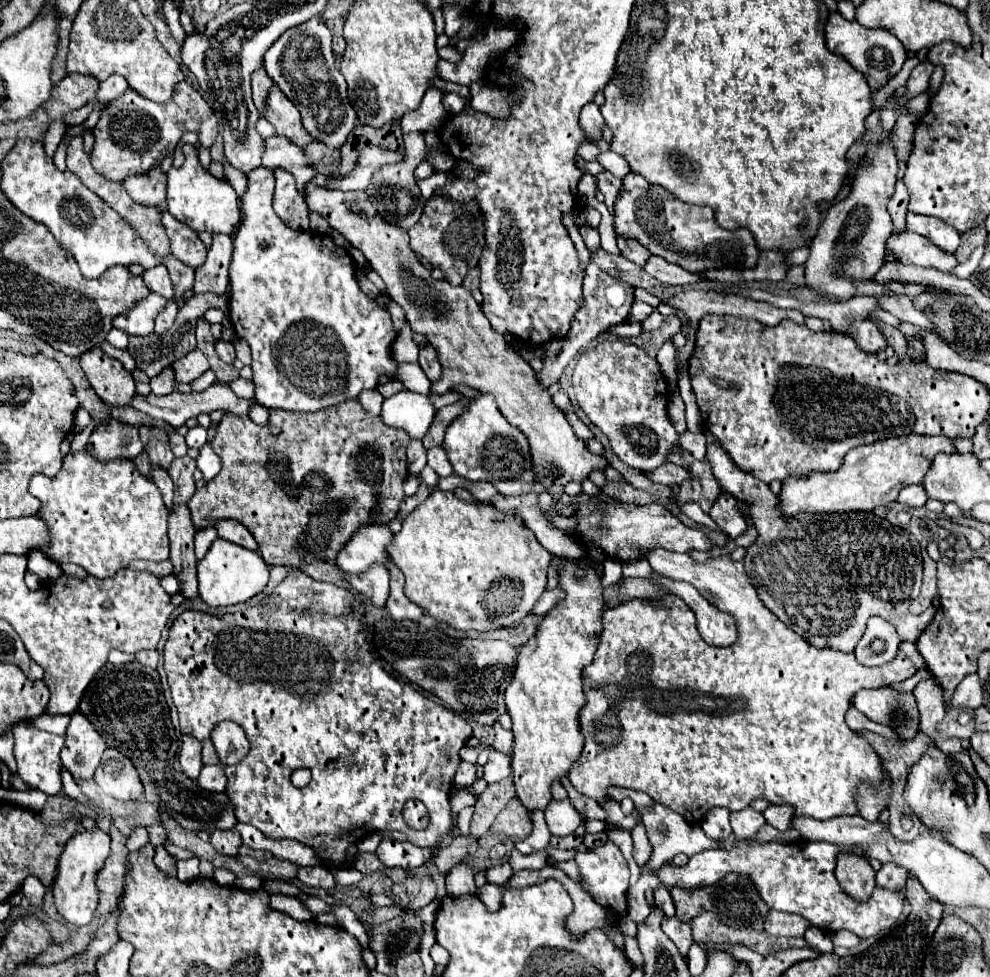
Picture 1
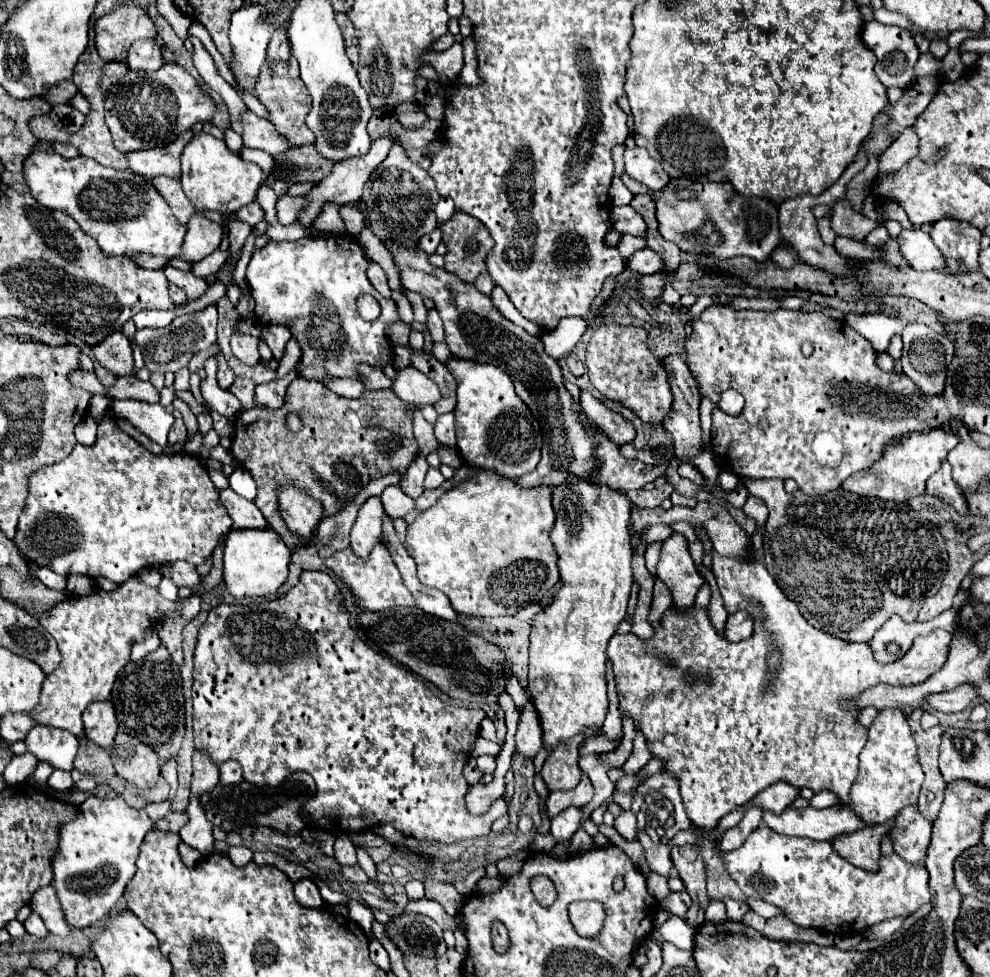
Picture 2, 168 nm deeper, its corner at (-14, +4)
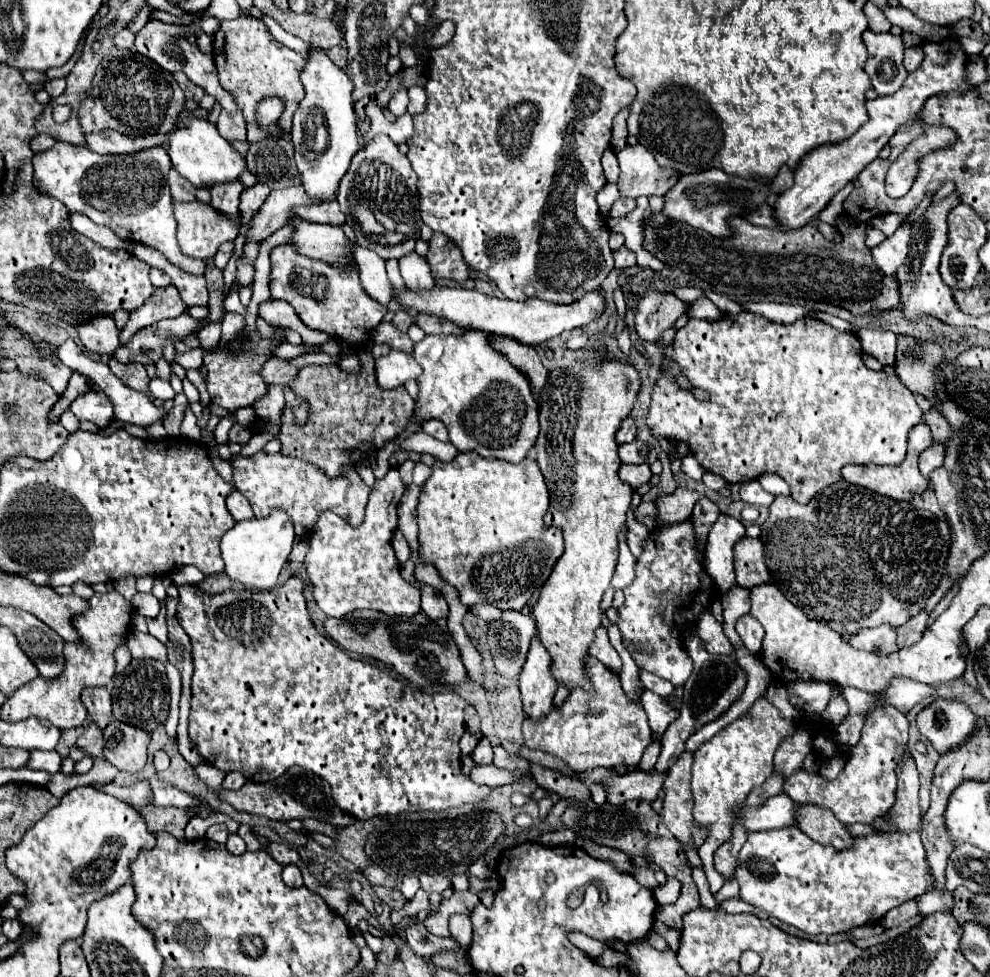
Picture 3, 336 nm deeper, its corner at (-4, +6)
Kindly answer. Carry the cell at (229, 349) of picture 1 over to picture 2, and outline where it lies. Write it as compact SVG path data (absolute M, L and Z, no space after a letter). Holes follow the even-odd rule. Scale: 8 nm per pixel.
M234 332L230 340L234 356L244 362L244 364L258 364L258 338L244 334L244 332Z

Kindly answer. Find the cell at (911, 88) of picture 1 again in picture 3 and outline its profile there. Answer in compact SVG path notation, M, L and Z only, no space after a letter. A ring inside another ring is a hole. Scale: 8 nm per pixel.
M914 46L914 48L906 48L904 52L904 68L908 72L916 70L924 60L924 52L922 52L922 46Z

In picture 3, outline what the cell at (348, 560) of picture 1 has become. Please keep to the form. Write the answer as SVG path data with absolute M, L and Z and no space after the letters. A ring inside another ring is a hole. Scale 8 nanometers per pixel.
M260 450L254 456L234 454L232 468L234 468L234 484L252 504L254 516L264 518L270 514L274 506L286 508L286 512L290 512L290 518L294 520L294 530L298 536L310 530L310 524L314 524L318 512L322 510L338 512L344 520L348 520L354 526L362 524L364 520L370 486L364 484L364 480L358 476L354 464L346 464L340 476L330 478L310 462L288 458L282 454L268 454Z

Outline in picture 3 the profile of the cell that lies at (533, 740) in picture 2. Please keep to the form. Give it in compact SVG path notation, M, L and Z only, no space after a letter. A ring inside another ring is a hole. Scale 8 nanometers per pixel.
M538 636L532 638L526 664L522 668L518 686L522 692L524 712L532 718L542 718L552 708L558 680L552 676L552 658Z

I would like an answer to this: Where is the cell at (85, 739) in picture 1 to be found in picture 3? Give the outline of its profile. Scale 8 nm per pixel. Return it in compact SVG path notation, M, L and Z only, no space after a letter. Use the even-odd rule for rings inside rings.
M84 688L82 690L82 704L88 710L88 716L100 726L106 728L106 724L112 720L112 696L106 688Z

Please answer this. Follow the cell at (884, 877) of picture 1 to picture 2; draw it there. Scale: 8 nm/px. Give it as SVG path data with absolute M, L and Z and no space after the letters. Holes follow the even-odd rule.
M910 806L898 812L892 832L896 838L894 852L910 864L922 864L930 844L932 822L920 818L920 814L916 814L916 806Z

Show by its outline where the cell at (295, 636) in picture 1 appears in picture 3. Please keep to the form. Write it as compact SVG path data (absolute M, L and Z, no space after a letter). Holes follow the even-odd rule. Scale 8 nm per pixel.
M292 576L288 578L282 588L272 590L226 590L222 594L206 594L200 592L198 586L186 584L178 588L178 620L186 634L192 640L192 656L194 656L194 676L192 676L192 712L190 712L190 738L198 746L198 752L204 760L222 772L242 772L252 782L270 782L290 766L302 766L318 776L322 776L332 786L332 796L336 804L350 816L358 820L368 820L380 814L398 814L398 812L416 812L416 810L446 810L456 808L458 804L466 802L480 802L484 800L490 790L474 784L460 772L460 736L464 734L464 708L466 700L456 692L438 692L426 694L416 686L408 684L406 680L390 676L384 668L364 662L360 658L350 656L344 648L322 636L314 624L310 622L306 600L302 594L302 580Z

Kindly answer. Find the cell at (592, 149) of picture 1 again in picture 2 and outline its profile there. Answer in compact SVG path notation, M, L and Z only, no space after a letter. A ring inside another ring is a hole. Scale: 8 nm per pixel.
M616 145L612 149L612 157L613 157L613 160L615 163L615 174L614 174L614 176L616 176L616 177L620 177L622 174L619 174L619 173L625 171L624 163L623 163L624 150L625 150L624 145Z

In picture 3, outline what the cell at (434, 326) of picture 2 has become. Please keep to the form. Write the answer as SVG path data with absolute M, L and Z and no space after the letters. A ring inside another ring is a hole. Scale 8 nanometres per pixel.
M416 252L400 258L400 272L408 288L430 288L430 284L434 284L428 260Z

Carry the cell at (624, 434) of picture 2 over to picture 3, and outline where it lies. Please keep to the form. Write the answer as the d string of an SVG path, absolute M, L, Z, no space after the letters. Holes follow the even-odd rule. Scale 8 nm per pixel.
M626 418L616 434L616 442L618 444L626 444L626 442L632 442L636 438L636 426L634 426L634 420L632 418Z

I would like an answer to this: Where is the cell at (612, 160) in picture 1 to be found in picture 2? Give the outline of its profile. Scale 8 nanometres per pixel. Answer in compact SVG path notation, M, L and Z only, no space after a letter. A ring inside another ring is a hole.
M638 146L626 148L624 164L626 164L626 174L642 182L650 190L660 190L670 180L670 176L662 170L662 166L644 148L638 148Z

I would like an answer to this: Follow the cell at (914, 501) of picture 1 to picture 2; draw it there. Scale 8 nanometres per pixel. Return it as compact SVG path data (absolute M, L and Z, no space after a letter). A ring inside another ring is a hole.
M944 462L940 466L940 470L934 476L928 478L928 482L926 482L926 494L936 496L936 498L948 502L960 514L968 512L968 502L966 502L964 494L960 494L960 488L956 486L956 482L952 482L952 474L950 474L948 462Z

